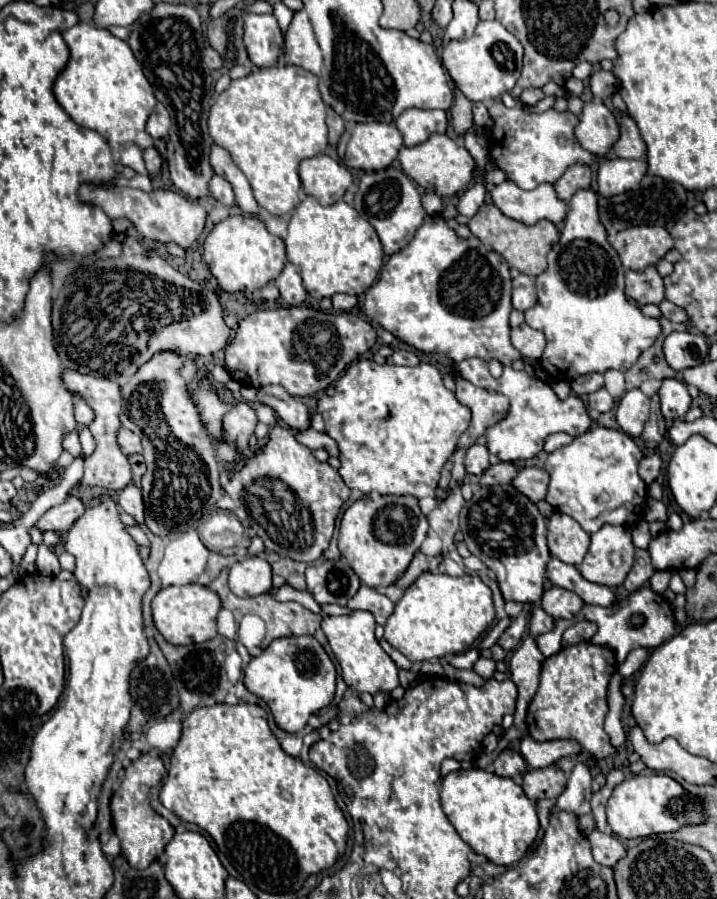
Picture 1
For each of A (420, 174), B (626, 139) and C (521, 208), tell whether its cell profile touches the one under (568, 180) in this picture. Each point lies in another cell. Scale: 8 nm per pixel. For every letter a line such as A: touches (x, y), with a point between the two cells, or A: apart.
A: apart
B: apart
C: touches (558, 196)

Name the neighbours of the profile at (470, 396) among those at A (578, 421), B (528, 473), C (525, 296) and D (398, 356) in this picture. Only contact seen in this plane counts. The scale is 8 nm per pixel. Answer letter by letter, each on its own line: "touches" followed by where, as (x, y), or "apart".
A: touches (489, 392)
B: apart
C: apart
D: apart

